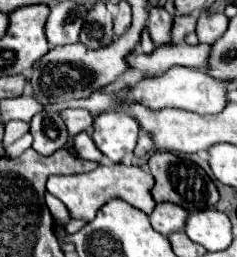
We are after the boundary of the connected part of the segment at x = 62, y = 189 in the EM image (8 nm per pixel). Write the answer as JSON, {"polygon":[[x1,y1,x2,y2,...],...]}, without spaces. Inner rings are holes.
{"polygon":[[124,163,100,165,98,169,94,169,90,173,82,173,82,175,52,175,52,177,48,177,46,187,48,187,48,193,58,197,68,207,72,219,92,221,96,217,96,211,102,207,102,203,106,203,112,197,122,197,124,201,128,201,130,205,134,205,136,209,140,209,148,215,156,207,156,201,152,197,152,187,154,187,152,175,134,165,126,167]]}

